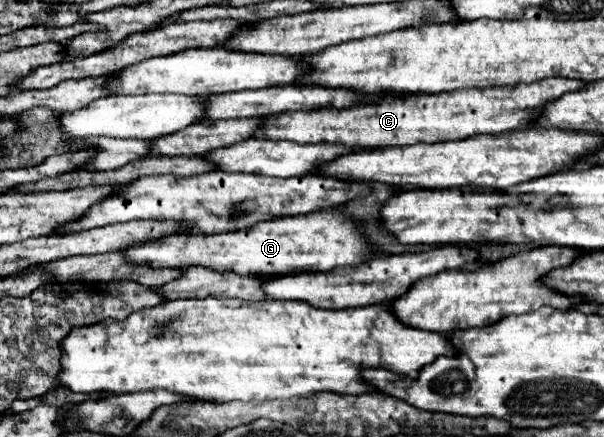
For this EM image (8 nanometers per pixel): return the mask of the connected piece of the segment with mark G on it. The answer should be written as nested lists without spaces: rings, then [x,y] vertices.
[[[338,209],[328,211],[316,211],[308,215],[296,215],[286,219],[274,219],[270,223],[258,223],[250,227],[250,231],[232,231],[226,235],[170,235],[170,239],[154,239],[154,243],[138,243],[138,247],[126,247],[120,251],[128,263],[134,265],[146,265],[152,269],[186,269],[194,265],[202,265],[206,269],[218,271],[218,273],[236,273],[246,277],[276,277],[276,275],[296,275],[302,271],[330,271],[334,267],[344,265],[358,265],[362,259],[370,253],[370,247],[362,235],[362,231],[350,221],[350,217],[342,215]]]

